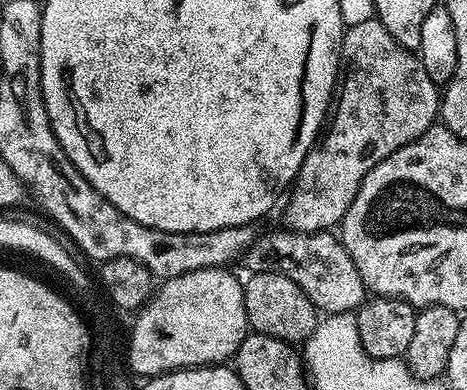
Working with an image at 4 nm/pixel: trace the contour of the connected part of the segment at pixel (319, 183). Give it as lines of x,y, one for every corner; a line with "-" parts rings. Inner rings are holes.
378,18
361,21
361,25
346,28
341,48
341,78
338,80
337,94
333,99
333,110
321,138
305,157
290,188
291,200
283,211
284,217
287,218
286,226
296,233
331,231
338,228
349,205
353,205
359,186
363,184
367,174
381,161
385,161
385,157
426,133
436,122
440,111
440,88
431,80
429,73
425,73
418,54
406,51
392,37
389,29
379,23

